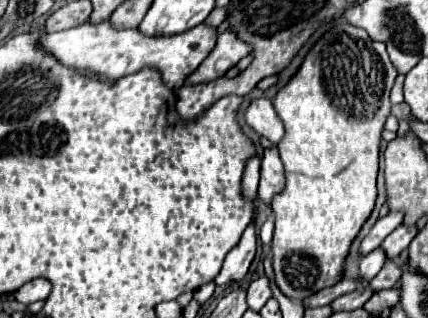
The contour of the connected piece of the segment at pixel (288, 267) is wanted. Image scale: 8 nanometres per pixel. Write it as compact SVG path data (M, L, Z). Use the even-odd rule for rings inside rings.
M343 20L325 32L307 54L299 72L273 100L273 106L285 124L285 136L277 148L285 166L287 186L271 204L277 218L271 254L275 284L291 300L305 300L343 278L351 242L375 208L379 144L385 120L391 114L389 92L395 78L397 70L387 56L385 44L369 40L365 30L349 26L349 22Z

